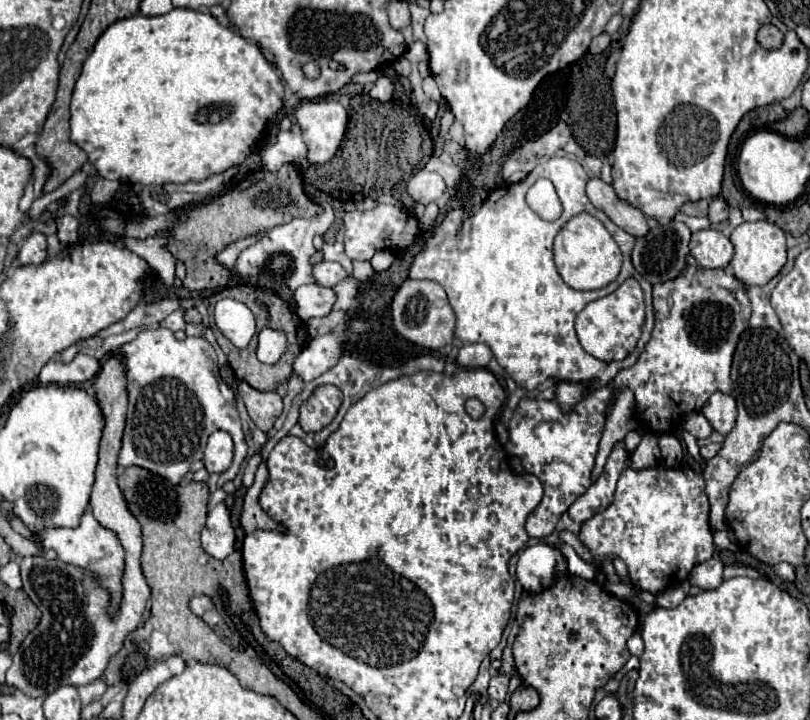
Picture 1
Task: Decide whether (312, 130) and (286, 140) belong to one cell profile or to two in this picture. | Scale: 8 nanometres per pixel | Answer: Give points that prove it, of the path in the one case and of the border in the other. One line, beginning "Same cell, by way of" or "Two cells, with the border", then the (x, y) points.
Two cells, with the border (293, 121), (296, 121), (299, 124), (299, 127), (302, 129), (303, 139), (307, 144), (308, 158), (314, 166)

